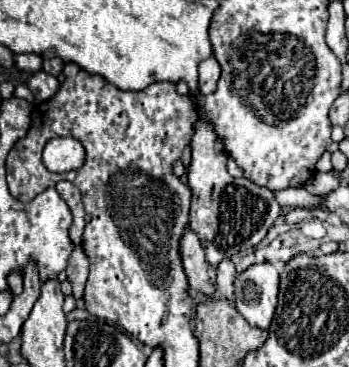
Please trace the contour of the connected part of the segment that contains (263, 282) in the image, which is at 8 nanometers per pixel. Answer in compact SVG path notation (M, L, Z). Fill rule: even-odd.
M272 263L250 265L234 281L234 303L238 313L254 327L268 329L276 299L278 299L278 271Z

